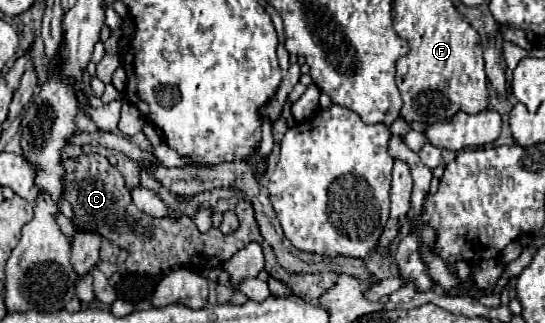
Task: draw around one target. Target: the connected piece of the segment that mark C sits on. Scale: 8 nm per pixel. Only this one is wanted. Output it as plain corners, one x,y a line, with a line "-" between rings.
98,153
80,155
76,159
66,159
62,163
64,169
64,193
62,197
72,205
74,217
72,225
76,231
98,233
98,229
108,229
108,241
120,249
130,253
130,273
140,275
160,275
174,267
194,267
198,271
212,269
224,265
236,251
240,251
246,243
258,241
266,255
266,271
270,277
282,281
288,289
300,295
306,301
318,299
324,291
328,291
336,283
336,273
288,273
276,263
276,255
272,247
260,237
258,223
254,219
254,209
250,201
240,201
236,205
236,215
240,219
240,227
234,233
220,233
212,227
206,233
200,233
192,219
188,217
162,217
154,219
134,207
130,191
124,183
122,173
108,163
106,157

